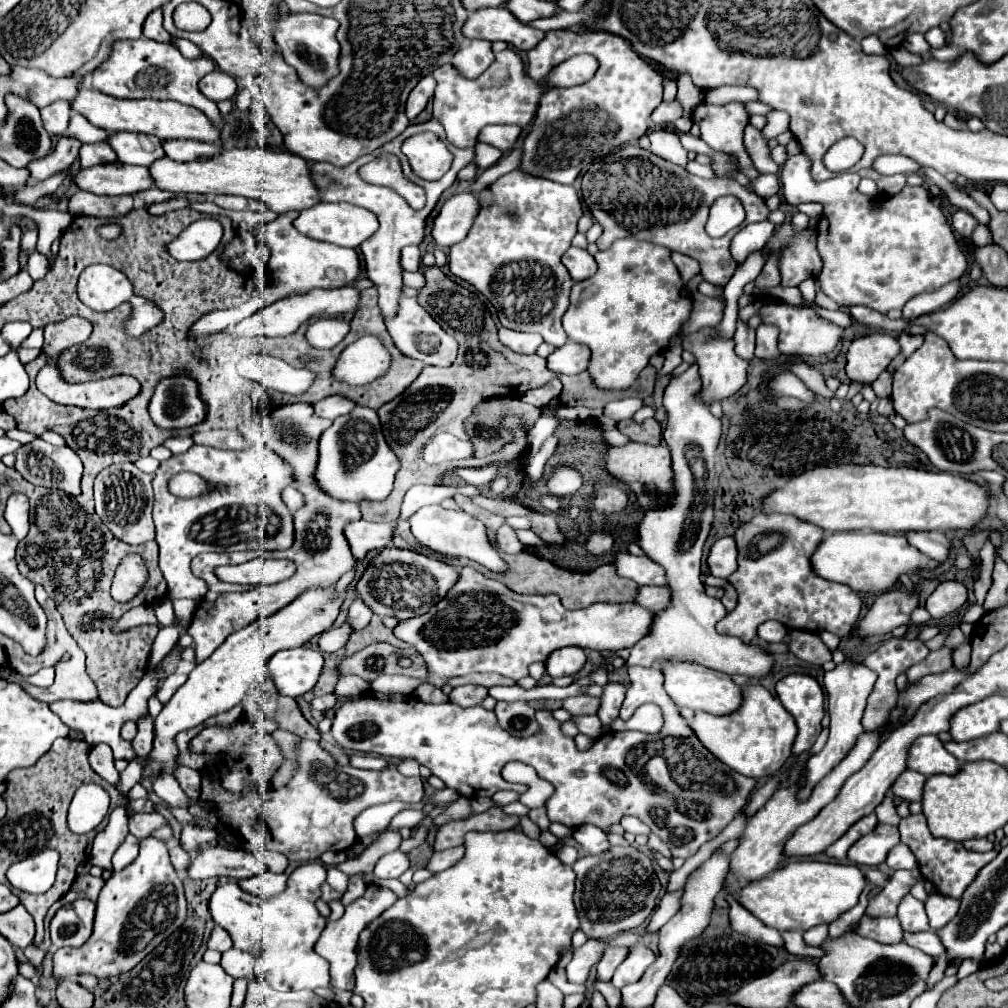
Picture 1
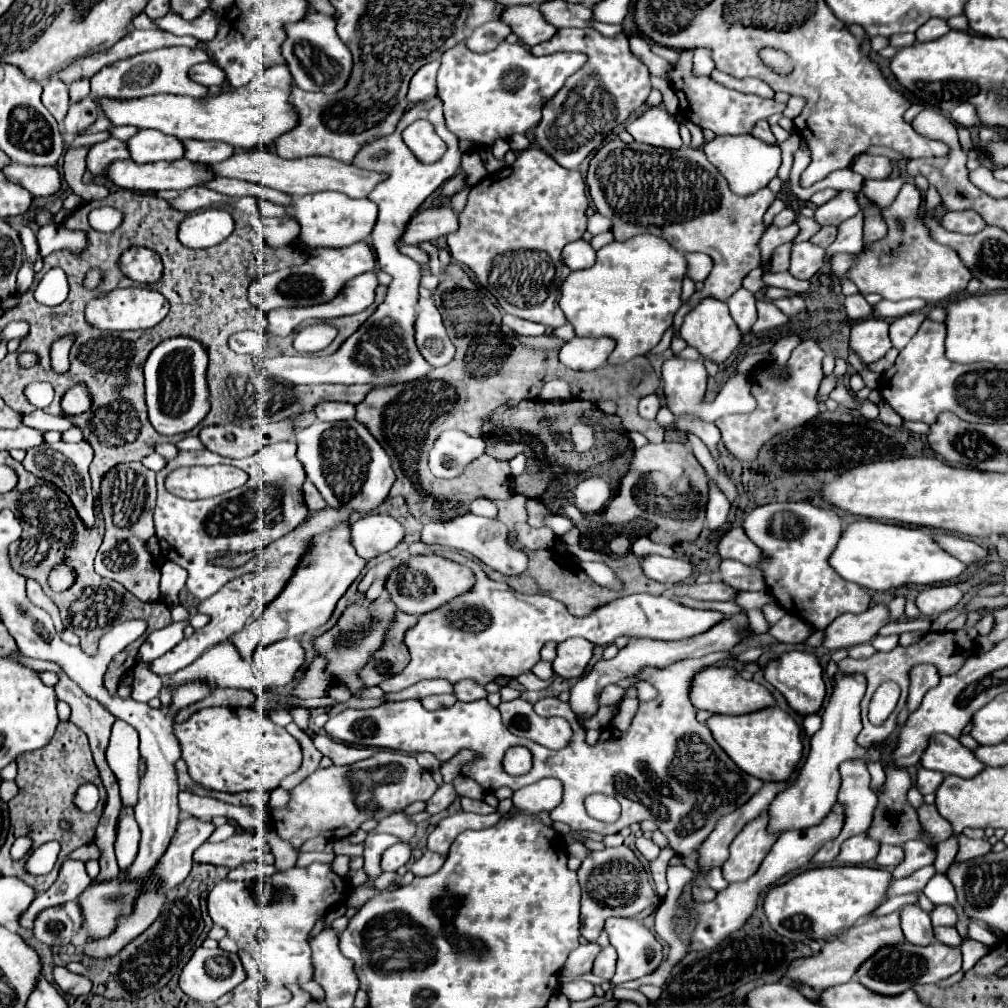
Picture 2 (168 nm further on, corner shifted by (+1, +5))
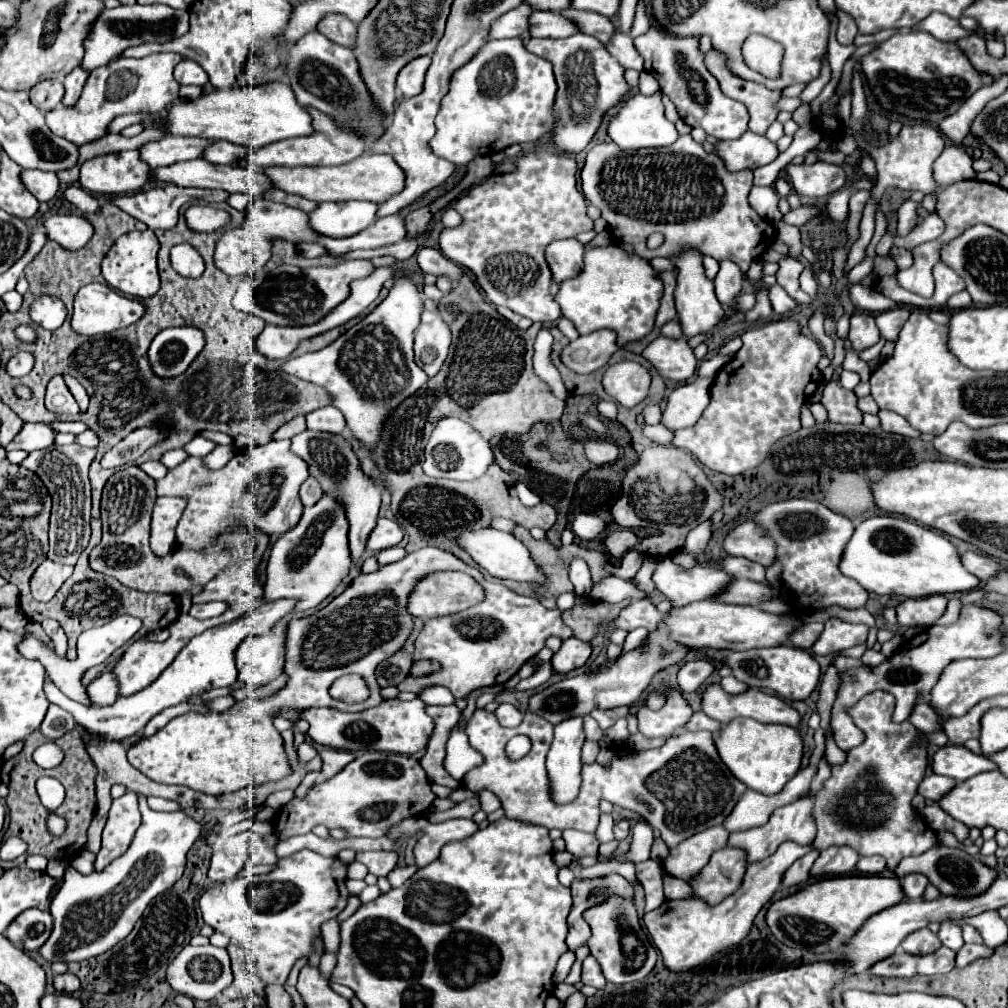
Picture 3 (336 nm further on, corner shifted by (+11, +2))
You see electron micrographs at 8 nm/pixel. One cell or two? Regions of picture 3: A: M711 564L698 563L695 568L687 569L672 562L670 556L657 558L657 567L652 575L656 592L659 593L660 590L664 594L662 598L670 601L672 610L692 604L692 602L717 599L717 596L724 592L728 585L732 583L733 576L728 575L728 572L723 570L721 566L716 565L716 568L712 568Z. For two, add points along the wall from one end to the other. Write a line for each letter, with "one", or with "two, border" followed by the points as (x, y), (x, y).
A: one

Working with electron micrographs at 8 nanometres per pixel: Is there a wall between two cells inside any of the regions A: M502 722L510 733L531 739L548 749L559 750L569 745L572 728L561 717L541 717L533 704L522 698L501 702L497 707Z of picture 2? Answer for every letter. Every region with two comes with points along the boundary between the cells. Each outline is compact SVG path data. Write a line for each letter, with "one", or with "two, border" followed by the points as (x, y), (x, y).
A: one

